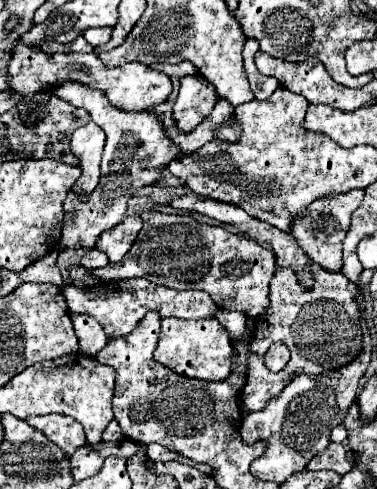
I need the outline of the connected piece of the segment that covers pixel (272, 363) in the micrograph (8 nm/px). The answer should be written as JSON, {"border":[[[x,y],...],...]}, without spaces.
{"border":[[[274,342],[266,352],[266,366],[269,370],[282,370],[290,360],[290,350],[284,342]]]}

